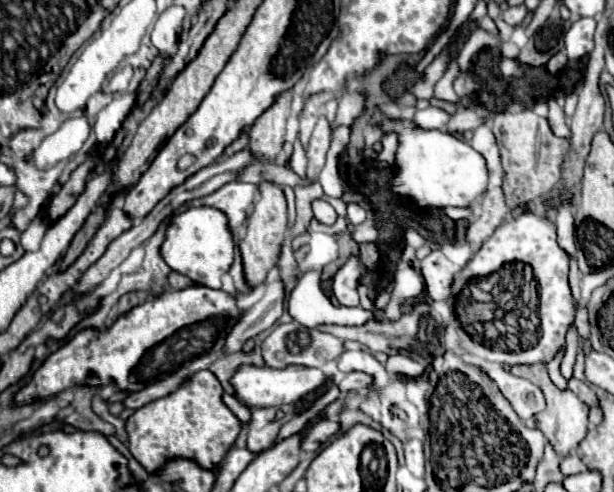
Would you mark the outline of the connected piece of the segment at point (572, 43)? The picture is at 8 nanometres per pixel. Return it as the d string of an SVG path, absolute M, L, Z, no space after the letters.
M581 17L569 27L569 31L565 33L565 53L571 61L577 61L593 51L595 27L597 21L593 17Z

